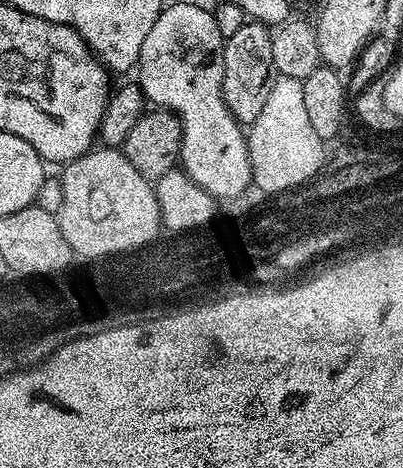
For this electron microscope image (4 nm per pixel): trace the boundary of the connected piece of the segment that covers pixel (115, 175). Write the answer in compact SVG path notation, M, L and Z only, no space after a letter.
M100 146L71 160L62 168L59 179L61 185L61 209L57 216L61 233L69 241L76 256L84 255L84 260L99 258L115 248L133 247L136 243L151 242L161 235L159 206L152 180L147 179L128 161L122 150Z

